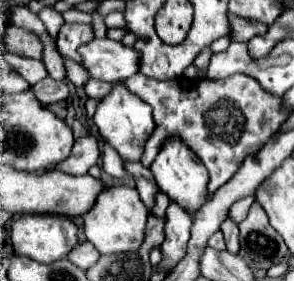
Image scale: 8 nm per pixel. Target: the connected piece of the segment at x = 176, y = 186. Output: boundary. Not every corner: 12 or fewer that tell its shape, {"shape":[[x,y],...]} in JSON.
{"shape":[[179,136],[151,164],[159,190],[195,212],[207,200],[207,168]]}

